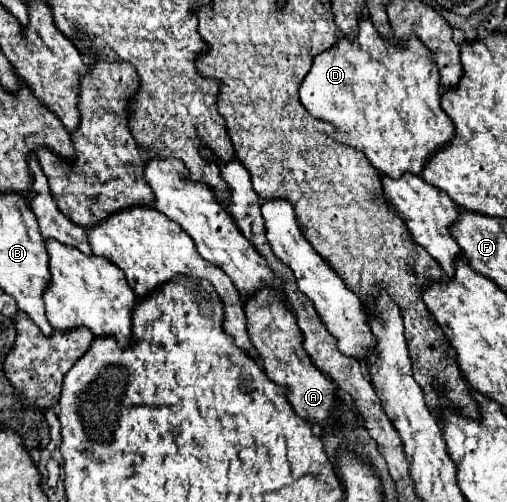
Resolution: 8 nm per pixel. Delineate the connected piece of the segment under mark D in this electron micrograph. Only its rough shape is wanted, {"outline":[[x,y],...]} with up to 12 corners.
{"outline":[[421,40],[317,56],[301,88],[335,142],[383,176],[421,174],[453,140]]}

